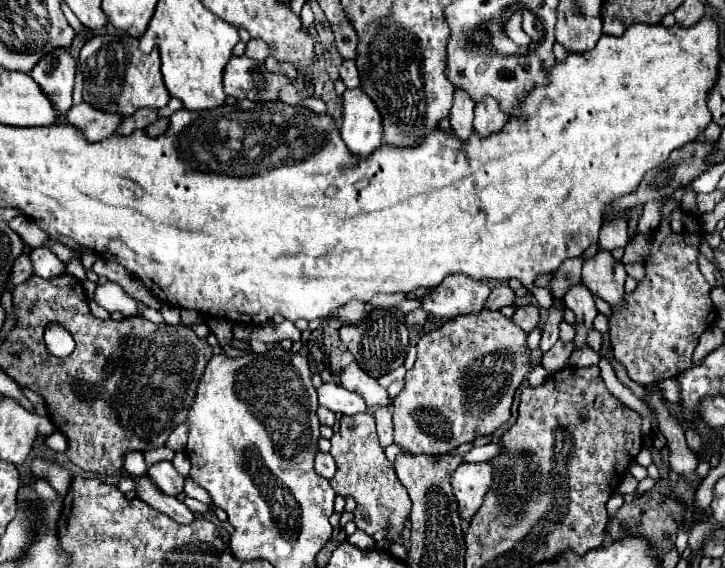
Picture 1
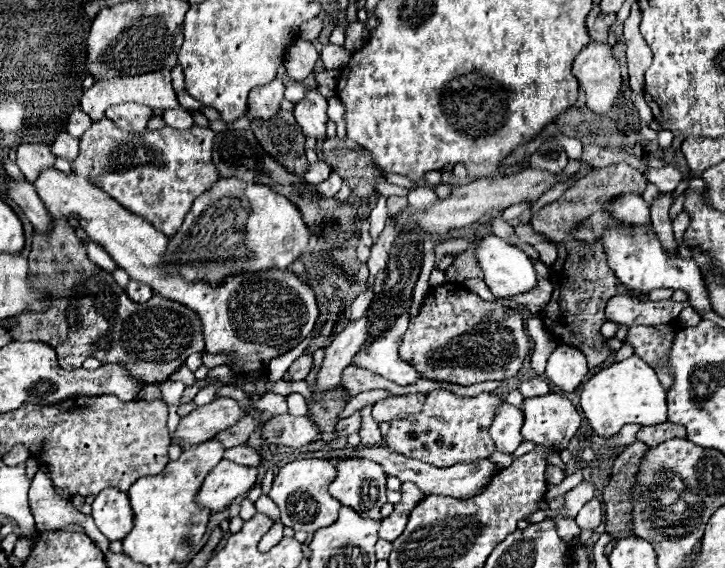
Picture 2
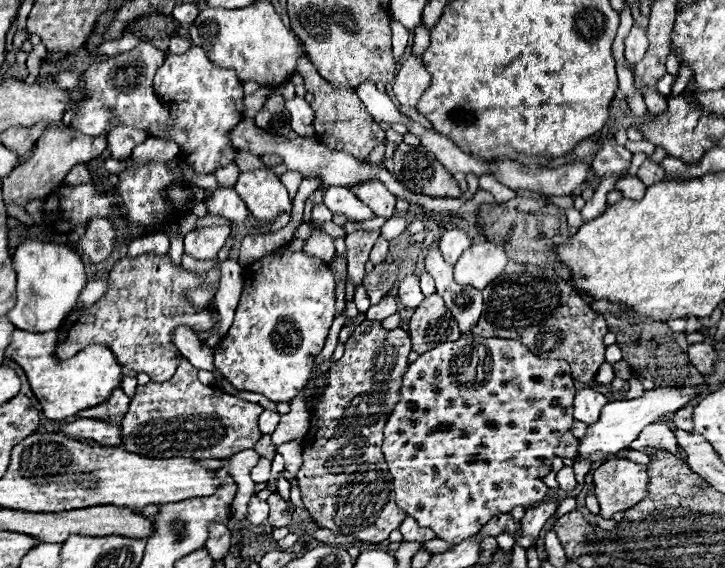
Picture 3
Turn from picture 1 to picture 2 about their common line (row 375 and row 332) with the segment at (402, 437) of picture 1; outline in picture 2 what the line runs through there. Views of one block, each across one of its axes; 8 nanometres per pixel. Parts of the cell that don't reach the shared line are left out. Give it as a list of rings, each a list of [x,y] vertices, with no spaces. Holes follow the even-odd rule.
[[[444,282],[442,286],[430,288],[420,308],[420,314],[408,326],[400,346],[400,358],[412,362],[412,366],[416,366],[416,370],[424,378],[436,382],[452,382],[460,386],[470,386],[486,380],[500,382],[506,378],[514,378],[520,372],[528,352],[530,352],[530,336],[528,330],[524,328],[522,316],[516,310],[506,308],[498,302],[484,302],[478,294],[470,292],[460,282]]]

